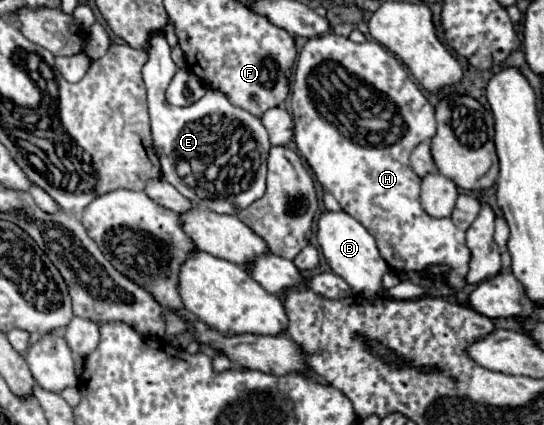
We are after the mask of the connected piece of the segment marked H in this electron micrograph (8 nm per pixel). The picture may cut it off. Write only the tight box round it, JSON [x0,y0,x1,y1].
[290,34,470,290]

